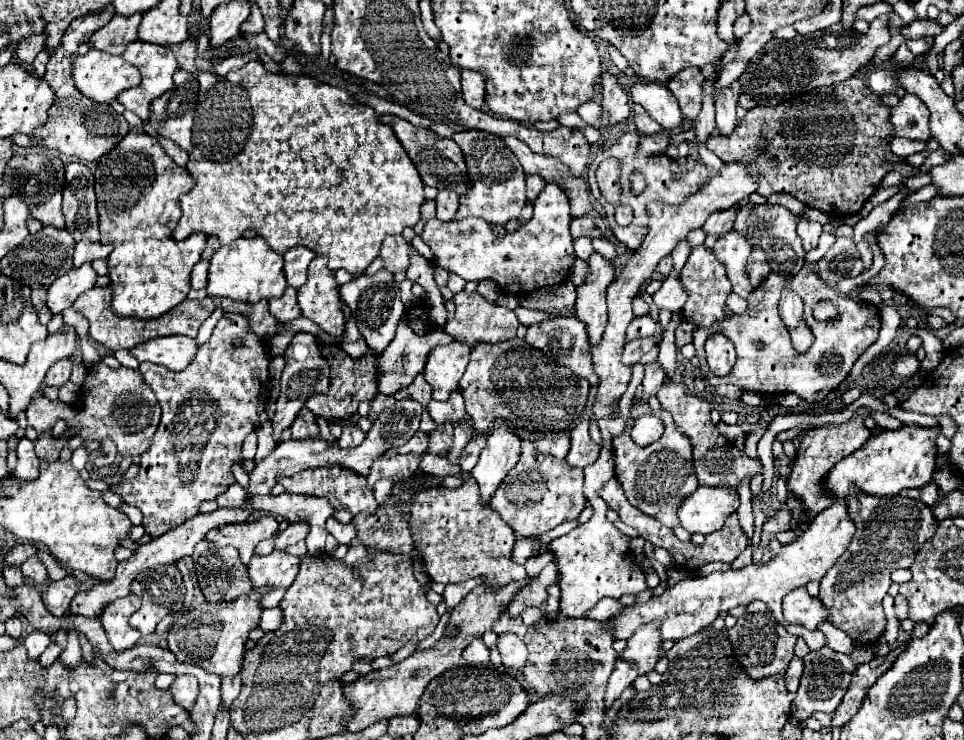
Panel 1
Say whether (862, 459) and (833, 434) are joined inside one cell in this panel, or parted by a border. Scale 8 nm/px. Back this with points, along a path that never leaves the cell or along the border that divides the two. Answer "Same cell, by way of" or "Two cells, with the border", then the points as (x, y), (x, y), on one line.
Two cells, with the border (826, 480), (827, 474), (831, 471), (831, 468), (835, 467), (839, 460), (844, 459), (848, 455), (853, 455), (871, 436)

